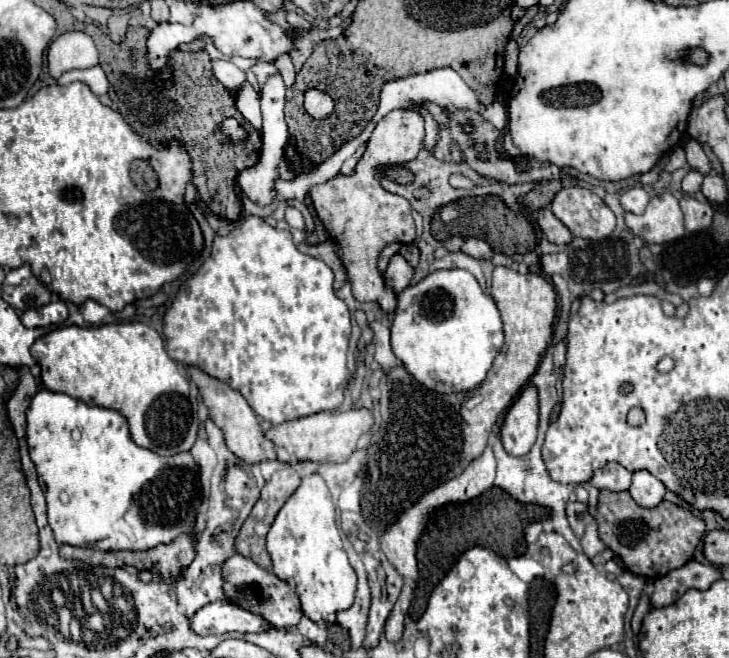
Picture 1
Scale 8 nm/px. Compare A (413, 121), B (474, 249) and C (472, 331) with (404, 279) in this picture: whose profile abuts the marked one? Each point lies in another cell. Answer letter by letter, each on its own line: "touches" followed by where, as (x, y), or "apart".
A: touches (388, 285)
B: apart
C: touches (404, 289)

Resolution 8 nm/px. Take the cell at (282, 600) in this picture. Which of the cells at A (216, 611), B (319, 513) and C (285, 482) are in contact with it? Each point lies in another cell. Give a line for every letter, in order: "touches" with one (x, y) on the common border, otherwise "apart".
A: touches (249, 611)
B: touches (291, 587)
C: touches (253, 561)

